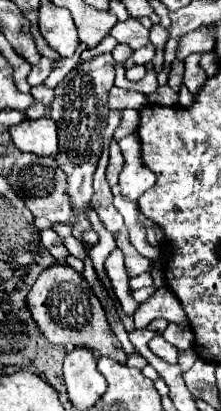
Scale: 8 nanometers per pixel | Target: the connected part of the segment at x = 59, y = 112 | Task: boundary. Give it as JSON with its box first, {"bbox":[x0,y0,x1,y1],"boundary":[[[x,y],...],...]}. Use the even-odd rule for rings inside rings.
{"bbox":[50,53,114,241],"boundary":[[[110,53],[98,55],[90,61],[80,63],[72,69],[54,89],[54,101],[50,105],[50,117],[58,125],[58,141],[60,149],[56,155],[58,167],[68,177],[68,197],[72,207],[78,211],[78,219],[74,221],[72,235],[82,241],[84,231],[90,231],[90,221],[86,217],[86,207],[90,205],[92,191],[92,175],[104,147],[104,129],[108,119],[108,93],[114,85],[114,59]]]}

